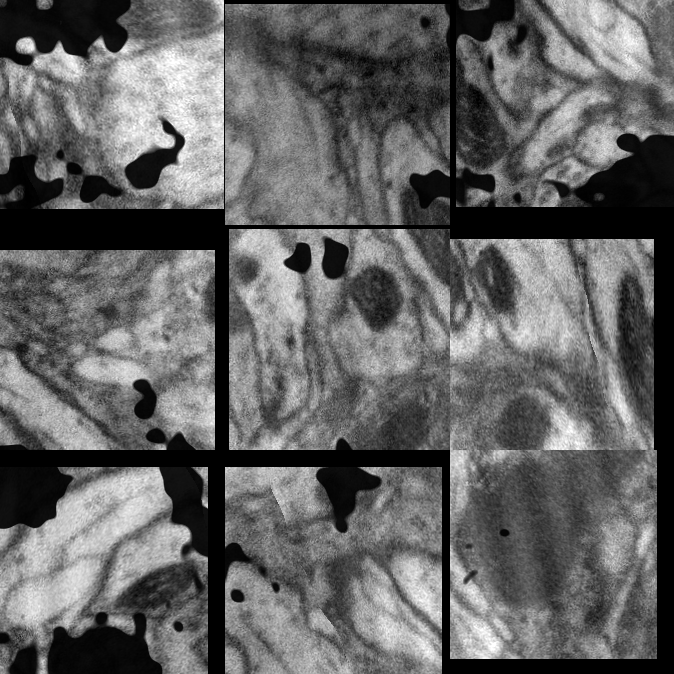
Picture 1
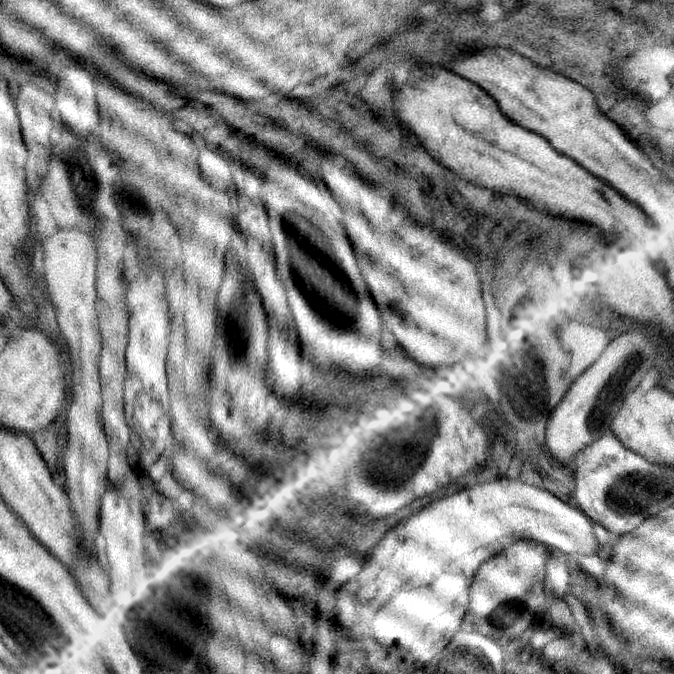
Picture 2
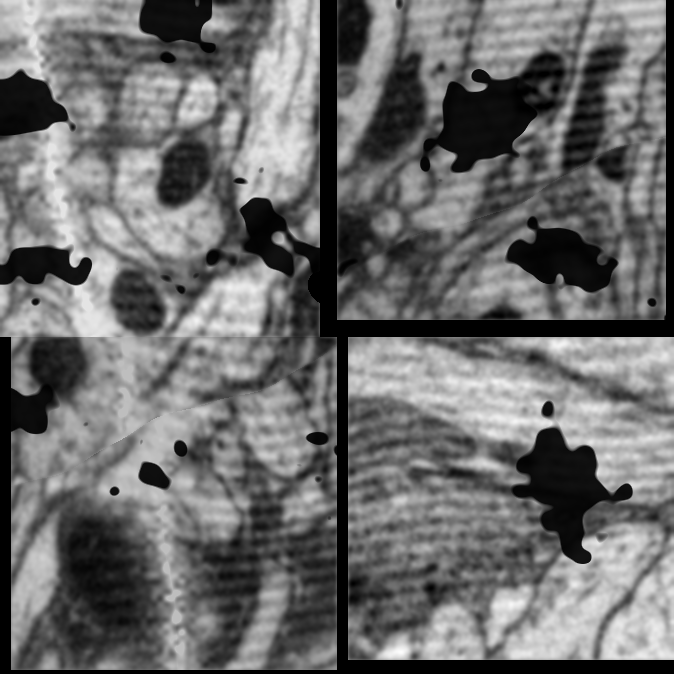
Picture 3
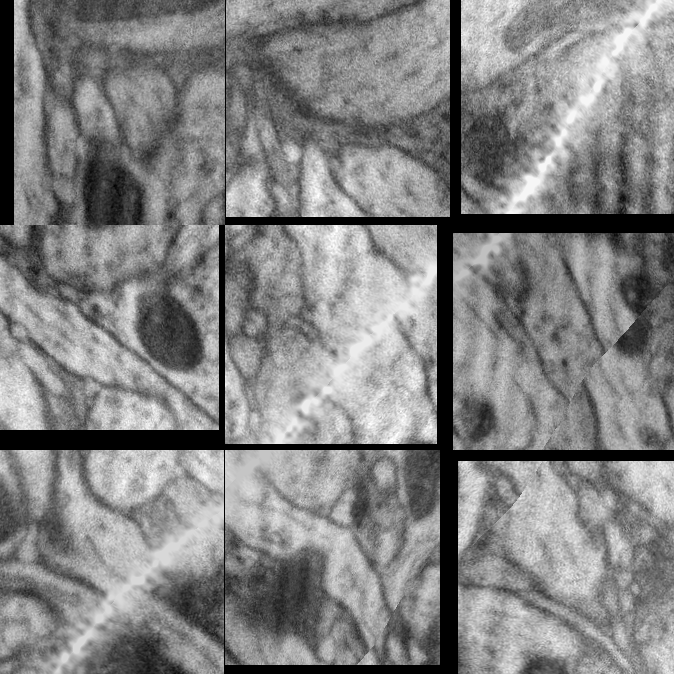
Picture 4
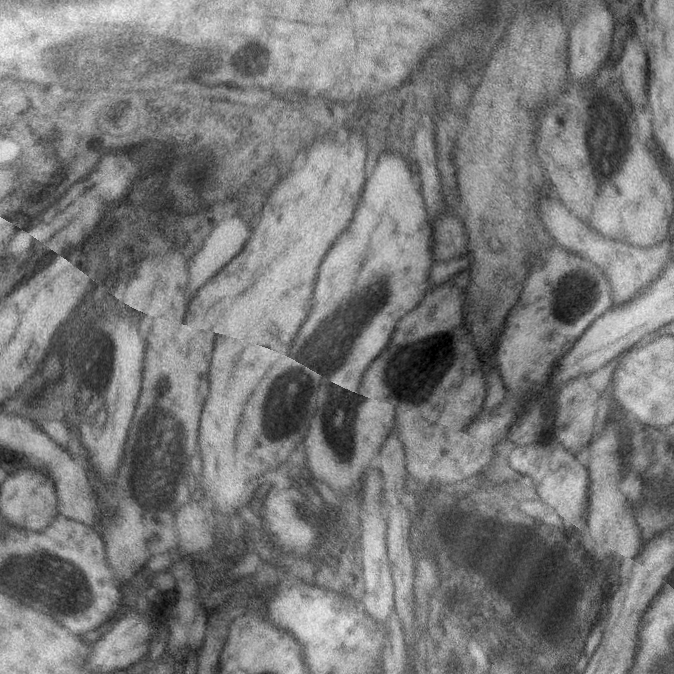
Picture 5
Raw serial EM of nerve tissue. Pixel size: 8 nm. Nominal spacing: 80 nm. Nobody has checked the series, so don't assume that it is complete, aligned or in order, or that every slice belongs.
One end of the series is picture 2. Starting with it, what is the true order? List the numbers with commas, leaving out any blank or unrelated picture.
2, 1, 5, 3, 4

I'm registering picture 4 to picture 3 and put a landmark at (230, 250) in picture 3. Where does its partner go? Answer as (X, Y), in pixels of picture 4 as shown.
(51, 288)

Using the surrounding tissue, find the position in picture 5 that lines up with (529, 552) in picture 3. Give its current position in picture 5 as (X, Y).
(257, 172)

